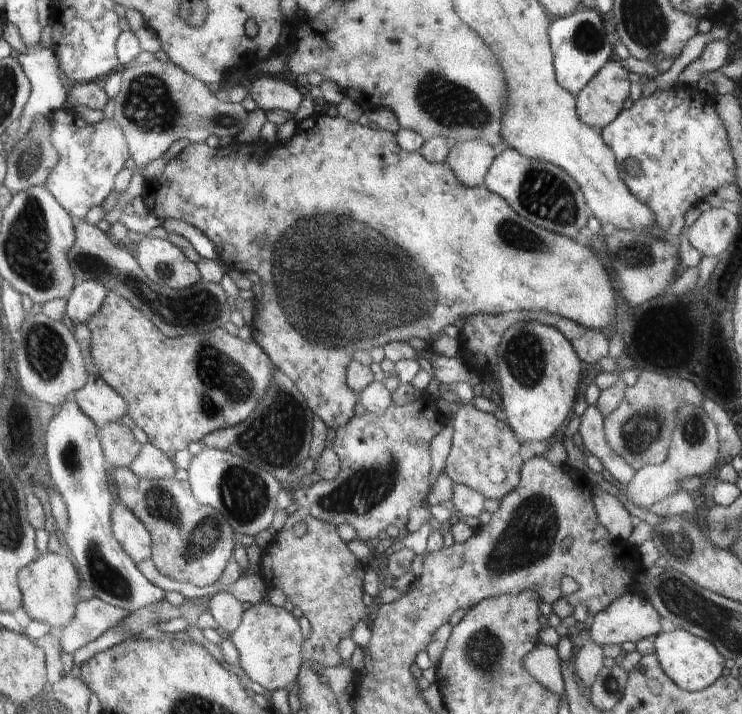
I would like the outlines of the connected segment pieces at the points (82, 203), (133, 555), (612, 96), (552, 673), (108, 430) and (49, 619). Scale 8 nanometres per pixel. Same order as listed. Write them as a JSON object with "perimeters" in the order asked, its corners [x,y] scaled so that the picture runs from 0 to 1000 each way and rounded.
{"perimeters":[[[[81,154],[70,162],[73,171],[69,195],[80,210],[78,232],[67,246],[63,262],[96,297],[102,311],[116,308],[124,289],[135,289],[143,275],[154,266],[154,249],[177,220],[166,178],[156,167],[139,167],[124,174],[108,164],[101,154]]],[[[160,703],[151,710],[150,741],[154,754],[183,791],[204,782],[208,773],[204,744],[170,706]]],[[[818,87],[776,136],[780,165],[809,185],[837,158],[846,123],[846,101],[836,87]]],[[[728,902],[717,913],[706,919],[706,933],[717,950],[728,950],[728,958],[736,961],[741,969],[760,975],[761,957],[757,947],[756,923],[751,905]]],[[[164,591],[148,592],[136,601],[136,627],[146,650],[151,654],[174,654],[187,639],[193,622],[178,608],[178,601]]],[[[67,775],[57,779],[36,793],[26,807],[32,831],[34,850],[40,863],[50,870],[63,871],[75,885],[90,878],[104,861],[108,843],[109,805],[90,775]]]]}

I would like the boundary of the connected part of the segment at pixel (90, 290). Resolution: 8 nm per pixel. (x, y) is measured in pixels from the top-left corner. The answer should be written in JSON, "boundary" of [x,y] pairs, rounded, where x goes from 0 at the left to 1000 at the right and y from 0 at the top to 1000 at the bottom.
{"boundary":[[[128,392],[104,394],[94,417],[92,417],[89,447],[97,452],[119,454],[124,441],[136,433],[146,405]]]}

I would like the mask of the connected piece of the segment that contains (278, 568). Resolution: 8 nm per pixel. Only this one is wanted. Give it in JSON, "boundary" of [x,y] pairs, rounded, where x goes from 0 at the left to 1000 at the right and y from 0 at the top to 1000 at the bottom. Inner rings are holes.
{"boundary":[[[399,711],[385,725],[383,739],[356,768],[349,805],[360,824],[380,824],[387,840],[403,852],[410,866],[418,871],[414,909],[410,910],[411,923],[423,924],[431,936],[461,931],[461,922],[456,916],[458,896],[469,894],[472,882],[485,868],[491,868],[491,860],[496,857],[488,846],[491,793],[469,770],[457,751],[456,738],[445,731],[433,731],[412,711]],[[402,731],[414,735],[414,746],[406,754],[395,745],[395,738]]]}

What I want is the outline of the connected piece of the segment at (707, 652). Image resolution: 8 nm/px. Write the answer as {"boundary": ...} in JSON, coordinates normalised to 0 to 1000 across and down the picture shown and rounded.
{"boundary":[[[895,880],[883,891],[883,916],[894,938],[919,966],[939,969],[950,966],[969,954],[976,938],[976,922],[962,901],[946,896],[918,881]]]}

